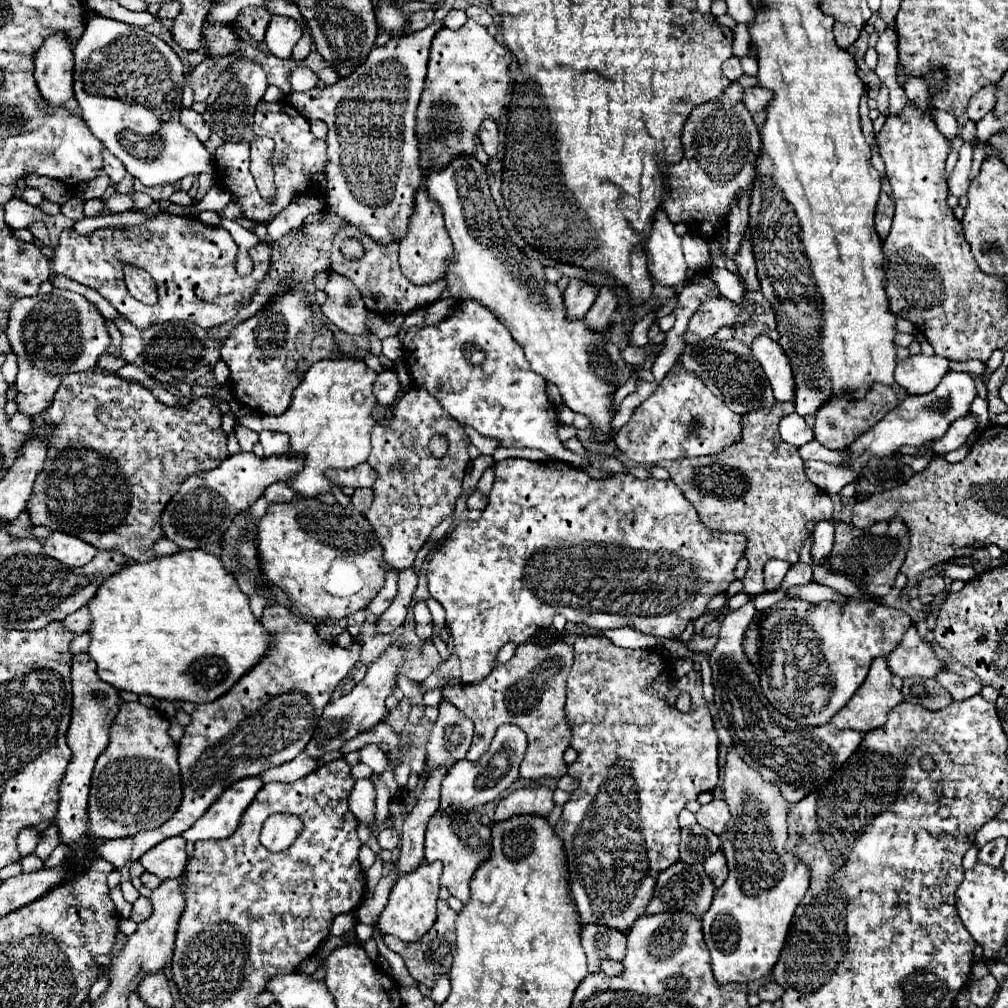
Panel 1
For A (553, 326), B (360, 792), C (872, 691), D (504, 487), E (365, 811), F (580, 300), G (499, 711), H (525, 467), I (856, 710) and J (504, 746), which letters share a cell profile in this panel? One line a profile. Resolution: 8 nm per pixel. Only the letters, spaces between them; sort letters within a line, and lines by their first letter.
A
B E
C I
D H
F
G
J

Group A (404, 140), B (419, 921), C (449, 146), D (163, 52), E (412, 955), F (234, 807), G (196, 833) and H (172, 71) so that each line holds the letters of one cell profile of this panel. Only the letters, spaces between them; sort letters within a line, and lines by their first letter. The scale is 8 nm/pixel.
A
B
C
D H
E
F G

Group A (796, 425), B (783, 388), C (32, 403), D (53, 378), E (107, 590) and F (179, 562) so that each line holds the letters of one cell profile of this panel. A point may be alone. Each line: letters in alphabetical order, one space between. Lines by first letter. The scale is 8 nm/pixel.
A
B
C D
E F

